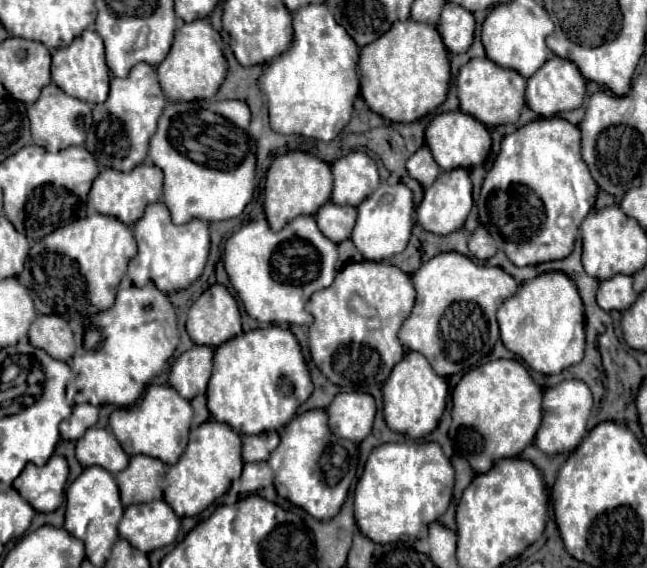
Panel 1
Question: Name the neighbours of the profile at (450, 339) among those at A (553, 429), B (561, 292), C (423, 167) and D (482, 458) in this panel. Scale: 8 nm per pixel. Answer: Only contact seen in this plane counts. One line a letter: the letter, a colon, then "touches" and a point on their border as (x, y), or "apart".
A: apart
B: touches (497, 310)
C: apart
D: touches (476, 365)

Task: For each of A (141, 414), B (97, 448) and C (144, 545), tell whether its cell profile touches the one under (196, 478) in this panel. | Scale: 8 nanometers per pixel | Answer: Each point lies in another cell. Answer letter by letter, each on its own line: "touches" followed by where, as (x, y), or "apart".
A: touches (185, 448)
B: apart
C: touches (172, 508)

